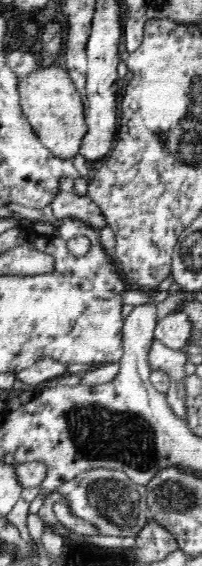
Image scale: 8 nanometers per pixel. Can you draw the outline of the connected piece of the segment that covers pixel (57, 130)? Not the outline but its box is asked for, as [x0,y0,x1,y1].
[17,64,87,161]

